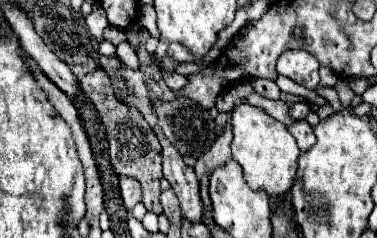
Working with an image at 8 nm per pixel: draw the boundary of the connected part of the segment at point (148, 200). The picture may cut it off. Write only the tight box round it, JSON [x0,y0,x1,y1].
[79,67,163,214]

